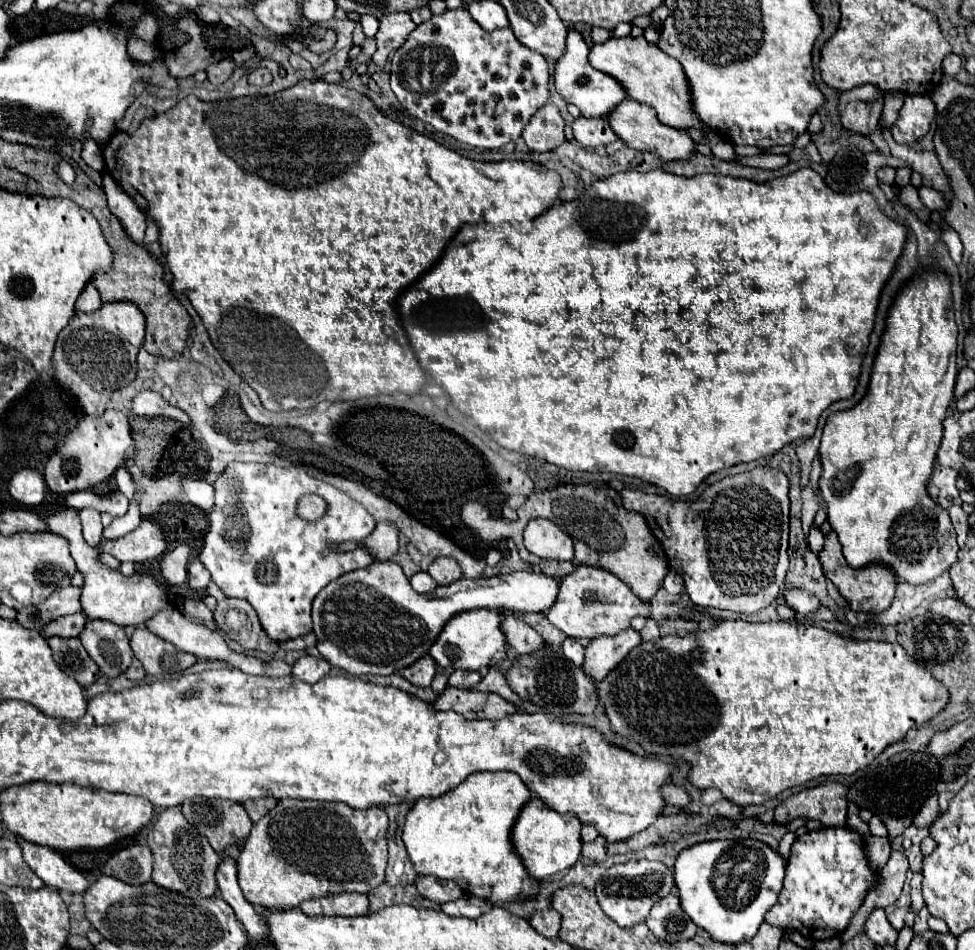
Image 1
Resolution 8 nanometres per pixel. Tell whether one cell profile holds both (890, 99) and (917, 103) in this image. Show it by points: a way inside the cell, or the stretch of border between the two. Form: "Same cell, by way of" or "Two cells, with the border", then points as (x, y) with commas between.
Two cells, with the border (892, 130), (893, 124), (895, 124), (895, 120), (897, 120), (897, 116), (899, 116), (901, 108), (903, 108), (903, 104), (905, 104), (906, 95)

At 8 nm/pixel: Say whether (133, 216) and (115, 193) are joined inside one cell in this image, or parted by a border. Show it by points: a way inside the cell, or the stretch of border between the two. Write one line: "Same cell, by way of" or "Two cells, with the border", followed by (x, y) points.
Same cell, by way of (126, 205)

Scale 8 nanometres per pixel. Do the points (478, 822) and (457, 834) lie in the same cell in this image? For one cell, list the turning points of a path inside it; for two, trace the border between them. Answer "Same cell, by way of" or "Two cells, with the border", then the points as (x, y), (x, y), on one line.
Same cell, by way of (470, 839)

